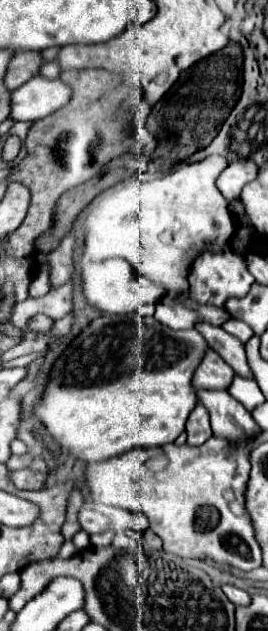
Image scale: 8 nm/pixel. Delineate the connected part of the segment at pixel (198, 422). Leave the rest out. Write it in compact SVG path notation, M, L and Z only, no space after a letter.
M197 403L197 409L193 409L193 413L189 415L185 431L187 431L187 443L189 445L201 445L213 435L211 425L209 425L209 413L203 405Z

